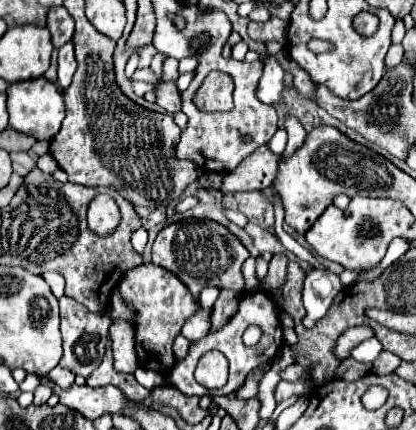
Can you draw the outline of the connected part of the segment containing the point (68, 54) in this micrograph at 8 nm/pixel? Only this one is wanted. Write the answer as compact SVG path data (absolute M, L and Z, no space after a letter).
M66 43L58 49L58 85L68 87L76 71L76 59L74 59L74 47L72 43Z

